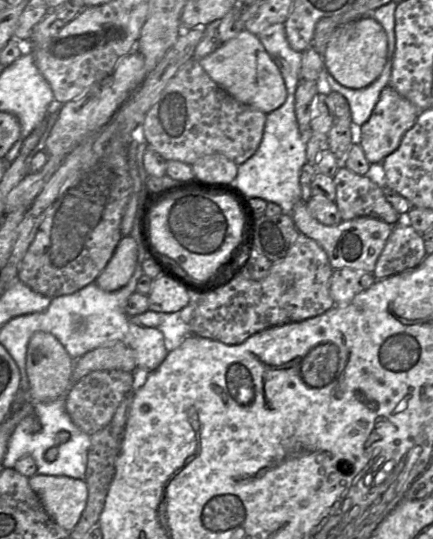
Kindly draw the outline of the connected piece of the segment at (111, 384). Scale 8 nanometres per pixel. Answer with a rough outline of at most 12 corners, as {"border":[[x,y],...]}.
{"border":[[92,371],[73,382],[65,408],[92,435],[110,424],[135,372]]}

